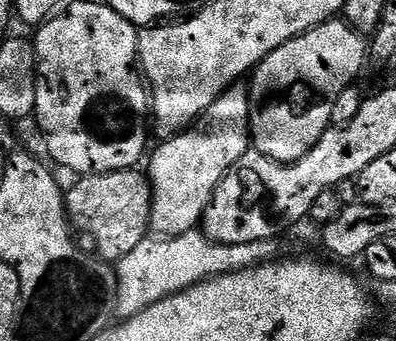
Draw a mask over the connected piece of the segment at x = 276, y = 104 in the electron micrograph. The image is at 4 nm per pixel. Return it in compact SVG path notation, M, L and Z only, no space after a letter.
M332 20L314 26L274 50L260 66L255 67L249 78L254 149L278 162L297 162L301 156L308 154L332 125L331 113L333 104L337 104L337 96L353 85L359 73L364 73L368 49L364 35L347 25L346 21Z

